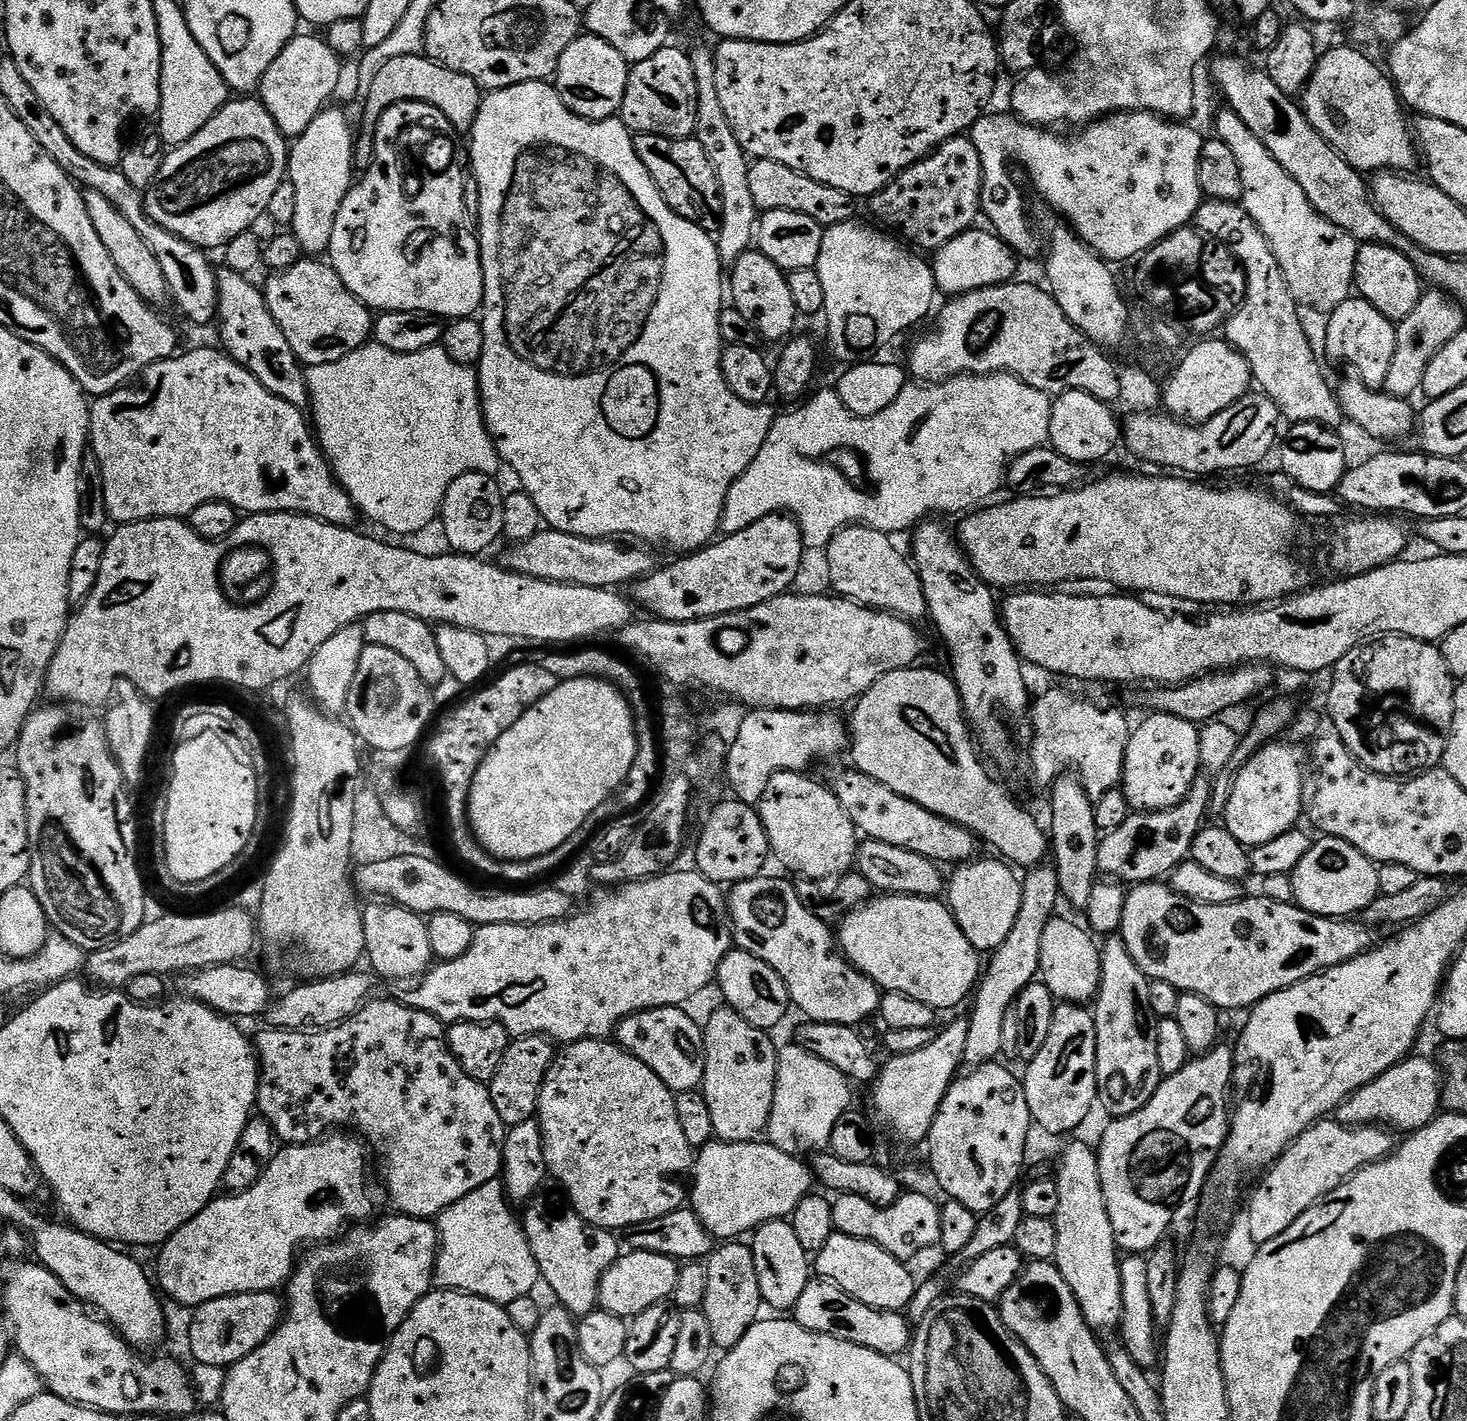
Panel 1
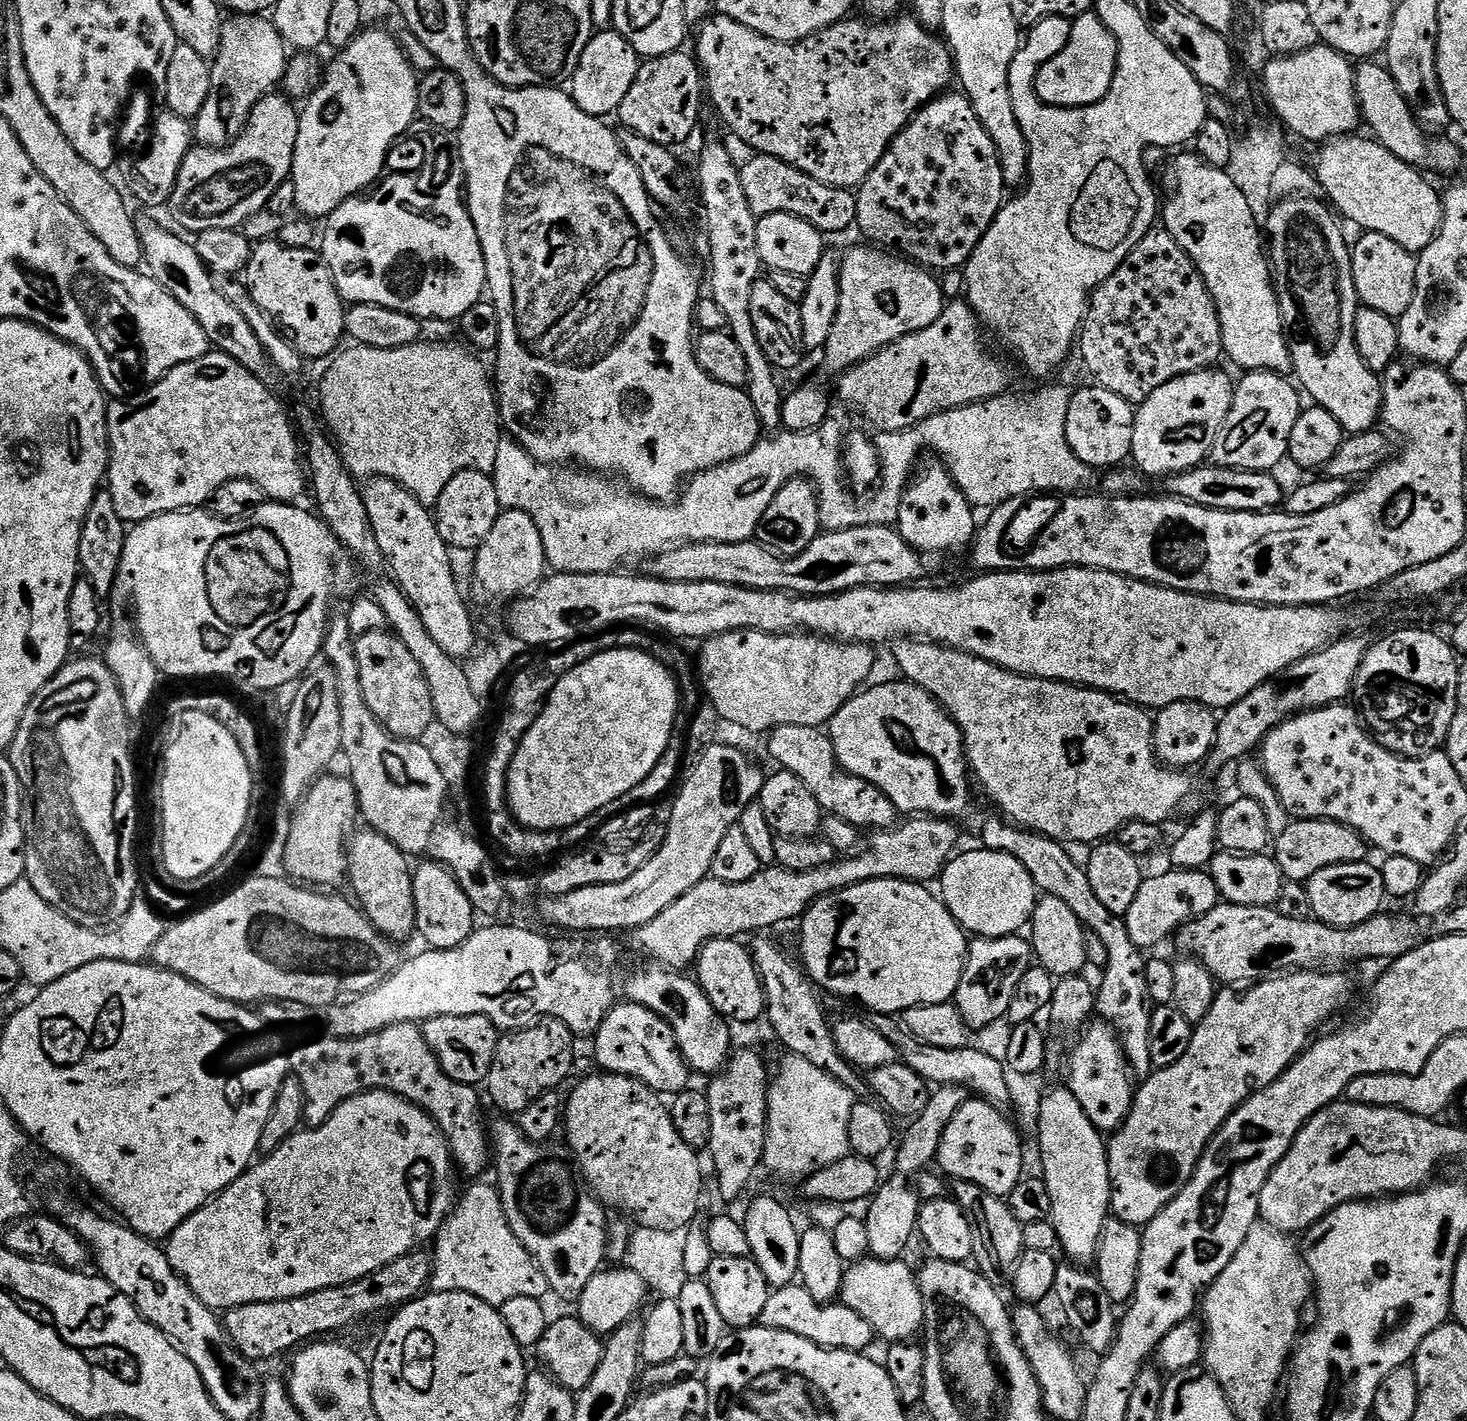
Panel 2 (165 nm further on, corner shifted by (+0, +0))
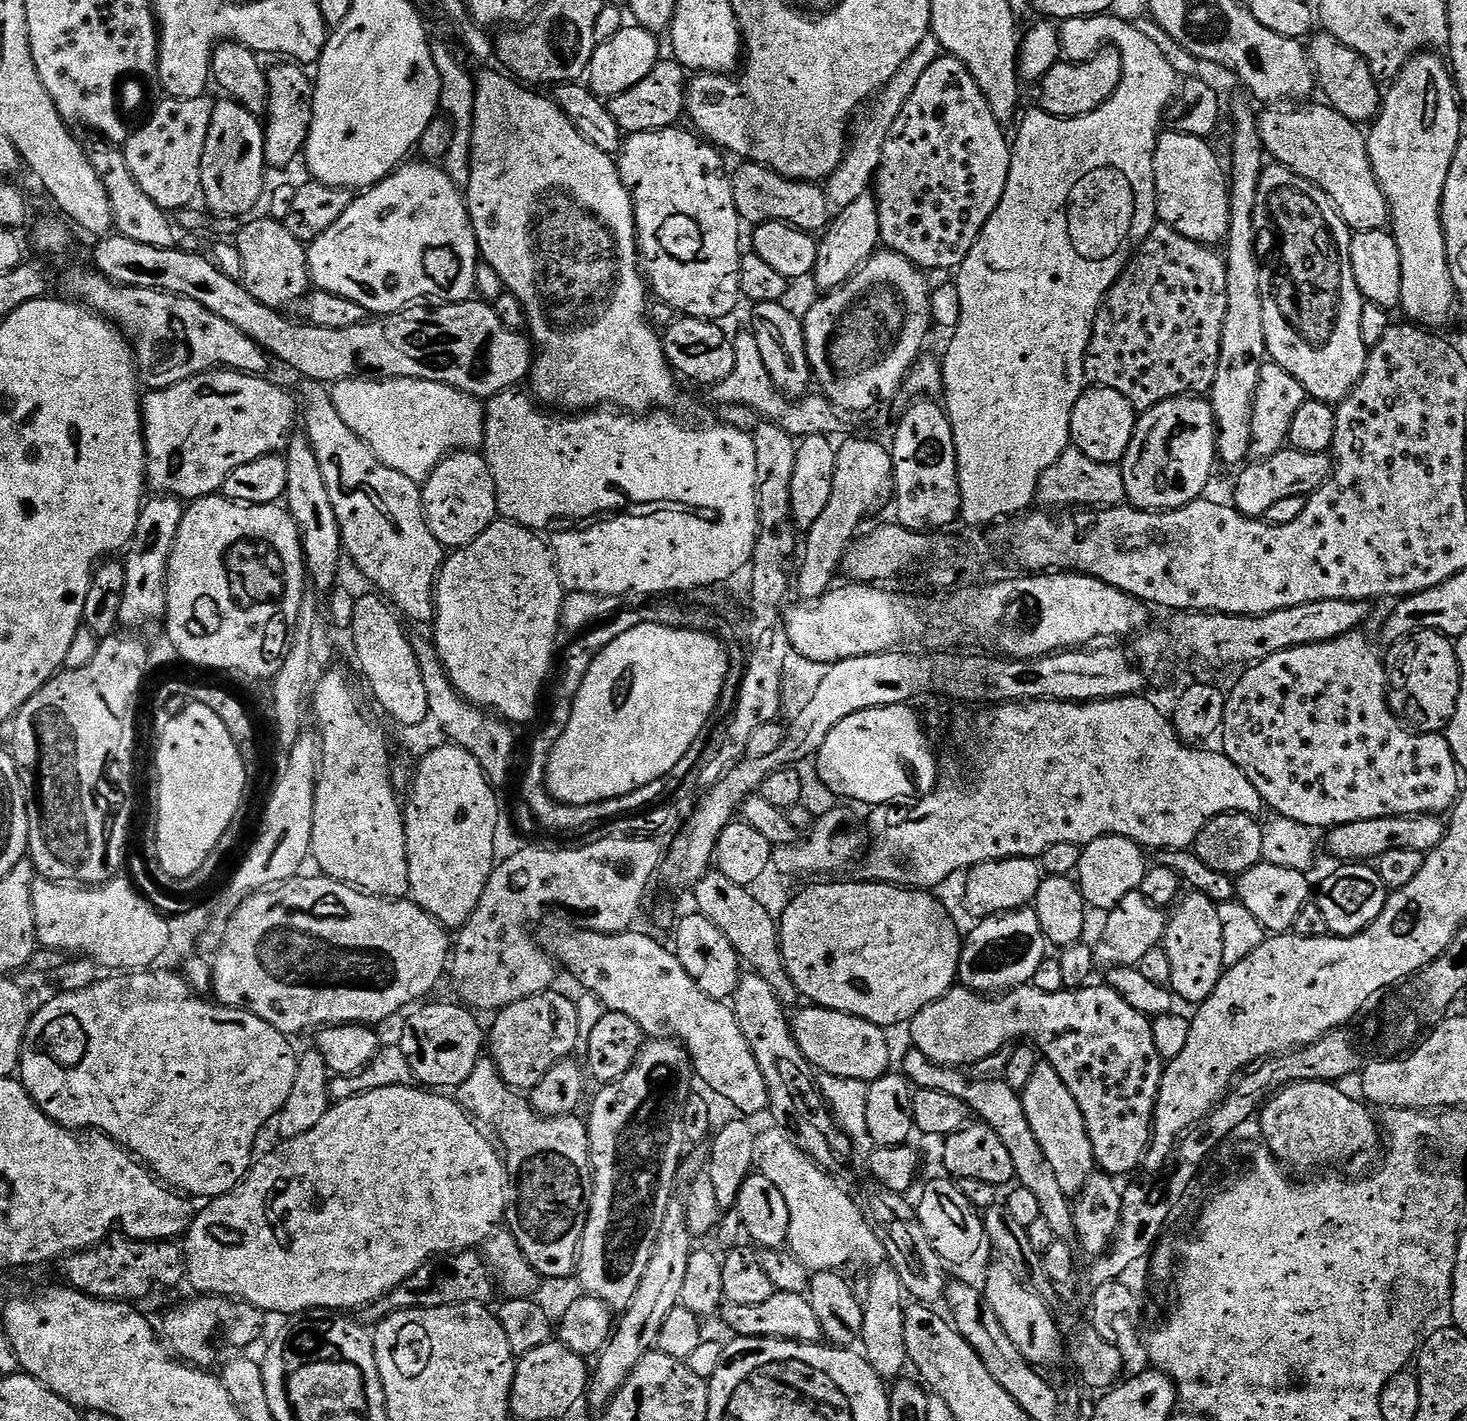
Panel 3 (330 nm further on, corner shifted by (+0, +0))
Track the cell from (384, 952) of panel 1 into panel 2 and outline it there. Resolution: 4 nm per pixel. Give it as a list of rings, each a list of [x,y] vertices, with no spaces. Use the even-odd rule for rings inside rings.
[[[364,830],[360,837],[351,841],[348,849],[347,883],[352,883],[351,895],[368,921],[393,942],[401,942],[416,932],[416,911],[414,910],[413,865],[394,842],[380,832]]]

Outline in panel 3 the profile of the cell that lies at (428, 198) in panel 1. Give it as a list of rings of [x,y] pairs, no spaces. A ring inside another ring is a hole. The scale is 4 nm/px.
[[[432,162],[412,163],[401,164],[392,175],[380,181],[379,184],[373,184],[371,188],[361,191],[353,199],[346,214],[342,214],[342,218],[338,218],[338,222],[334,222],[334,226],[330,226],[330,230],[326,230],[326,234],[322,234],[312,244],[307,245],[308,275],[311,283],[319,291],[338,294],[342,298],[350,298],[350,302],[358,302],[358,306],[362,306],[370,314],[401,312],[404,308],[415,305],[417,302],[427,301],[424,300],[427,296],[437,296],[437,301],[449,304],[461,304],[464,300],[473,299],[476,292],[476,265],[481,259],[481,254],[480,248],[476,244],[476,235],[468,213],[465,193],[448,177],[443,167]]]

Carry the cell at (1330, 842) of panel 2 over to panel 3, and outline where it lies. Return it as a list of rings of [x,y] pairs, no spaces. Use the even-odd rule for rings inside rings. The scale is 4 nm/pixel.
[[[1423,812],[1417,816],[1387,816],[1373,820],[1359,820],[1331,829],[1328,836],[1328,852],[1336,862],[1376,862],[1390,850],[1418,850],[1433,852],[1442,842],[1446,824],[1439,815]]]

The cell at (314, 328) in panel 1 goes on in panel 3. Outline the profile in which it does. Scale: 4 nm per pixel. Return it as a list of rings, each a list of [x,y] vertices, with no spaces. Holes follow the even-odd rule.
[[[271,218],[263,219],[249,219],[249,224],[245,228],[243,225],[234,236],[236,249],[242,254],[242,283],[250,294],[254,294],[254,298],[258,298],[258,302],[277,310],[288,310],[291,304],[292,307],[299,305],[310,291],[308,250],[298,242],[298,238],[294,238],[294,234],[290,234],[284,223]]]

